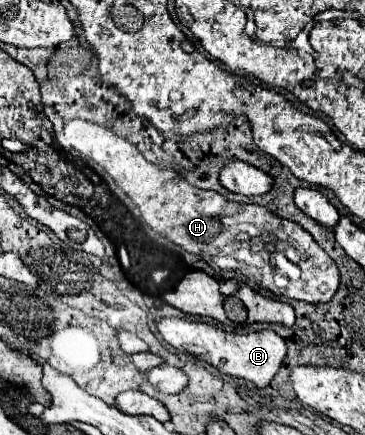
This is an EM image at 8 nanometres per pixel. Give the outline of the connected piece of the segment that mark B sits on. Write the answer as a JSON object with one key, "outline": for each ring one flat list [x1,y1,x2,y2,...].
{"outline":[[168,317,168,319,158,321,158,331,164,337,164,341,172,345,174,349,186,351,198,359,206,359,220,373,242,377,246,381,252,381,256,387,268,387,268,383,272,381,280,363,286,357,284,339,276,335,272,329,262,329,254,333,228,333,212,323]]}

